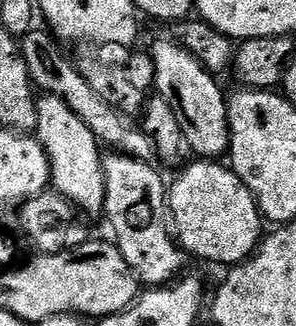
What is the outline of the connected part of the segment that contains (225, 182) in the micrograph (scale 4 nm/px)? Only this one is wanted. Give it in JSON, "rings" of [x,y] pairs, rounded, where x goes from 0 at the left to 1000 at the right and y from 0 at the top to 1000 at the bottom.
{"rings":[[[649,494],[591,528],[595,552],[561,574],[561,647],[574,663],[574,706],[625,785],[706,794],[716,807],[794,813],[824,804],[865,770],[885,730],[885,663],[845,580],[787,531],[780,509],[743,494]]]}

